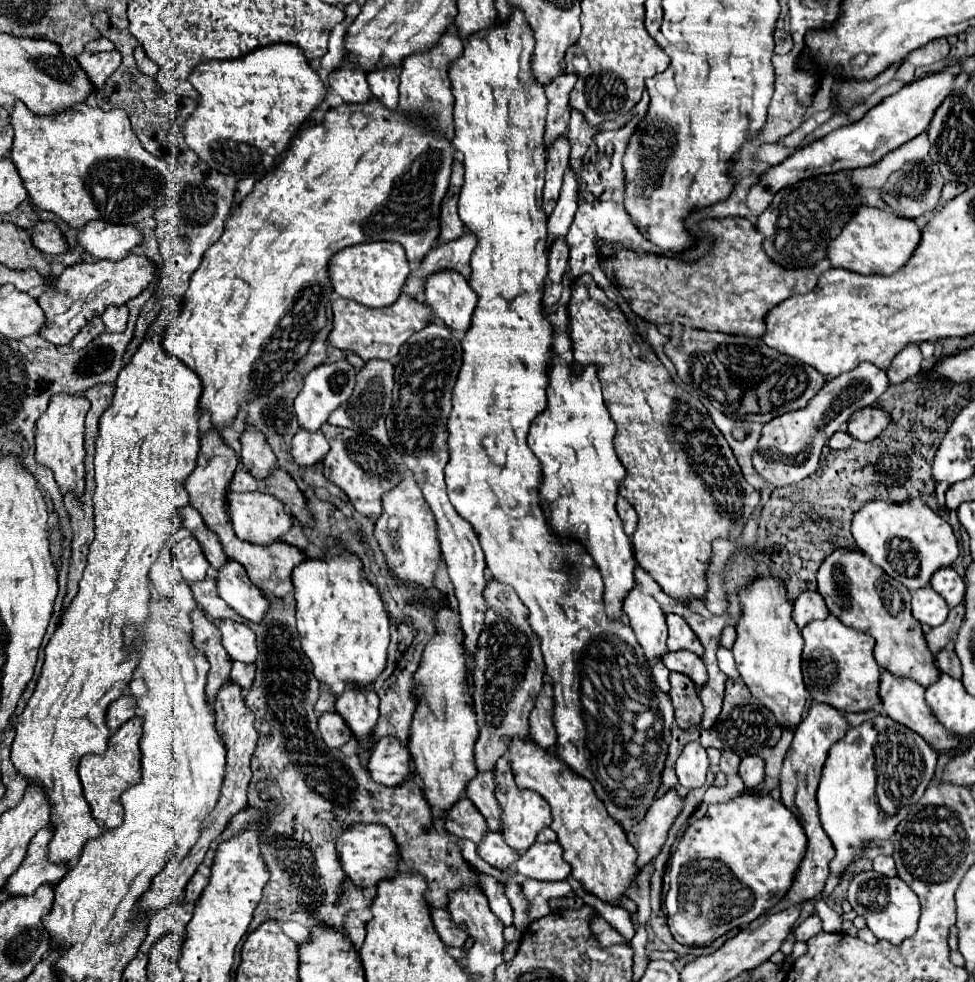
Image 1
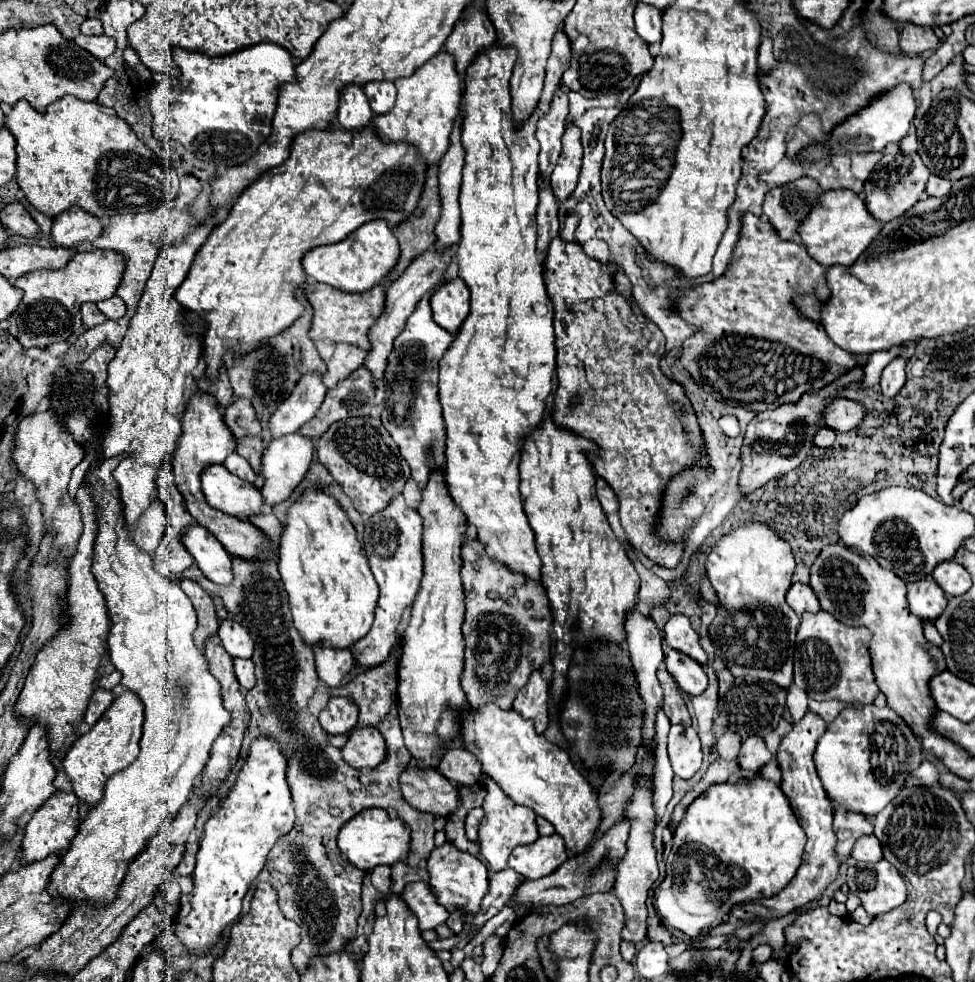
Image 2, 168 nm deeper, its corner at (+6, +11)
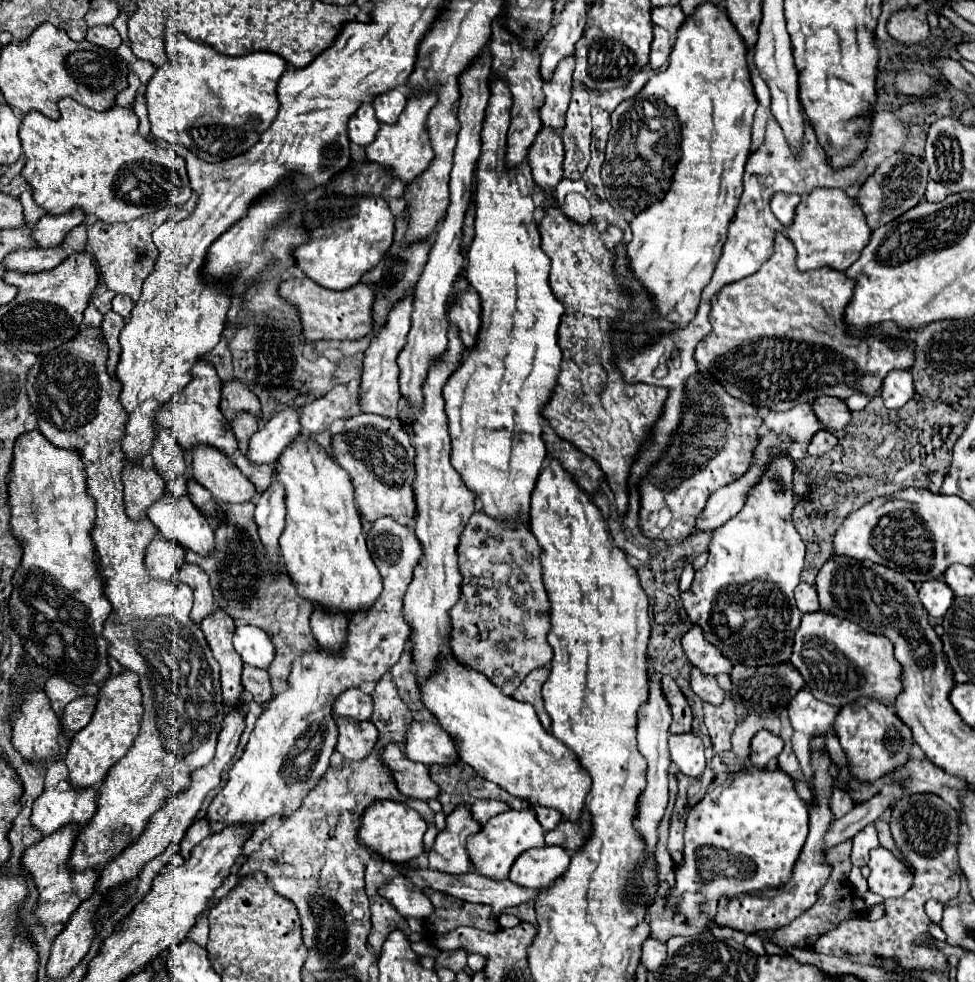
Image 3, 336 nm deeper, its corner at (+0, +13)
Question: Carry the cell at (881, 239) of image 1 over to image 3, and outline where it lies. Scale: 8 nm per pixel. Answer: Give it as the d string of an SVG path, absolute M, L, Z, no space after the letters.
M838 188L812 190L794 212L792 224L786 228L786 236L792 240L798 252L798 268L812 270L830 266L834 270L848 270L860 256L862 248L870 240L870 228L858 204Z

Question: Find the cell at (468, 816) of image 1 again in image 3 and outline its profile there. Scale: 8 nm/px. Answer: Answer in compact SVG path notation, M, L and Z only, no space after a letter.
M386 744L380 750L382 764L392 772L398 790L408 798L430 800L438 796L438 786L430 780L428 768L420 762L408 760L398 744Z

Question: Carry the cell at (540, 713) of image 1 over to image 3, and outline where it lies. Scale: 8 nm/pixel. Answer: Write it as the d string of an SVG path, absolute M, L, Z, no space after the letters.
M538 668L534 672L530 672L522 684L516 688L516 692L512 694L516 700L520 702L528 702L536 708L536 714L544 726L546 732L550 732L550 716L546 714L546 708L544 708L544 700L542 700L542 686L546 682L546 678L550 676L550 670L548 668Z

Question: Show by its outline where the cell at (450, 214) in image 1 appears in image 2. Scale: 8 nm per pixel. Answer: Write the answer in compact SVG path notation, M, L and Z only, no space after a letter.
M432 164L428 168L426 188L418 204L418 210L410 216L410 220L394 228L394 234L400 242L400 260L396 268L390 272L388 280L400 276L400 272L404 272L404 268L416 256L420 256L420 252L426 252L436 242L434 228L440 220L440 212L442 212L442 198L438 188L438 164Z

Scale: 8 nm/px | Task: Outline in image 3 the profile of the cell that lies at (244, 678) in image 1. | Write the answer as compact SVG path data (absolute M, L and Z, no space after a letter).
M244 666L244 670L242 670L242 686L252 696L252 700L258 702L258 704L266 704L274 696L268 672L258 670L254 666Z

